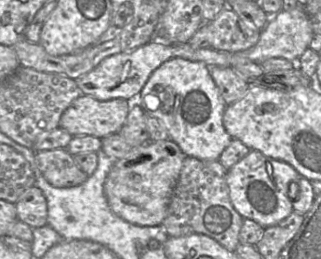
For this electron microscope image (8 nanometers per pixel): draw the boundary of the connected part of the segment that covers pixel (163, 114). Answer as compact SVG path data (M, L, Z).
M175 57L165 61L149 77L140 92L140 106L147 116L157 118L185 154L201 160L218 160L232 137L223 126L226 108L209 67L200 61Z

